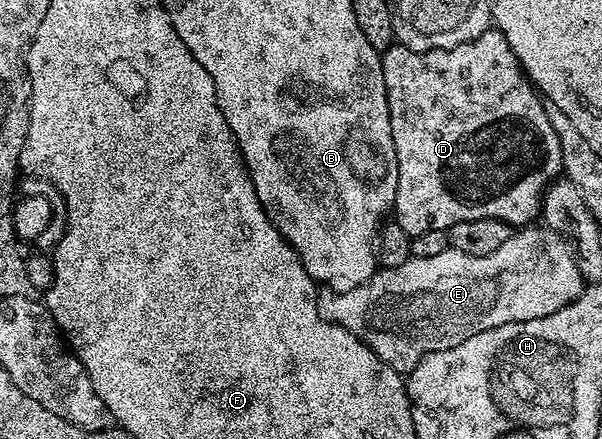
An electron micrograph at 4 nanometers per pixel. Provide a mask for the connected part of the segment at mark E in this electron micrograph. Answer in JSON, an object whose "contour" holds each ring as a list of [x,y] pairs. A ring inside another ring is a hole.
{"contour":[[[531,224],[515,229],[510,238],[504,240],[504,244],[500,244],[500,248],[496,248],[496,252],[488,252],[488,256],[464,256],[464,252],[456,252],[448,248],[444,252],[440,252],[440,256],[424,256],[423,258],[412,256],[396,268],[379,269],[374,277],[360,288],[352,288],[341,292],[335,292],[329,288],[319,289],[318,312],[330,322],[337,322],[348,332],[355,334],[363,344],[372,348],[372,352],[376,352],[376,356],[380,356],[380,360],[384,360],[384,364],[391,366],[397,374],[406,376],[409,375],[412,368],[416,368],[416,364],[420,364],[420,360],[424,356],[428,356],[428,352],[440,352],[444,348],[456,348],[456,344],[464,344],[464,340],[468,340],[468,336],[476,336],[480,332],[488,332],[492,328],[500,328],[504,324],[536,320],[540,316],[552,316],[552,312],[564,308],[572,300],[576,300],[582,295],[583,289],[584,279],[582,273],[578,270],[574,252],[570,249],[570,245],[566,243],[566,239],[555,230],[549,230],[545,224]]]}

